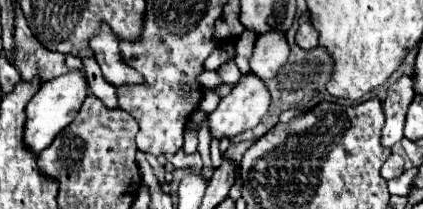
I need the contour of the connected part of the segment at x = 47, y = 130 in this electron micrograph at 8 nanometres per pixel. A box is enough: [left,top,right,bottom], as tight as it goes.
[24,69,88,153]

